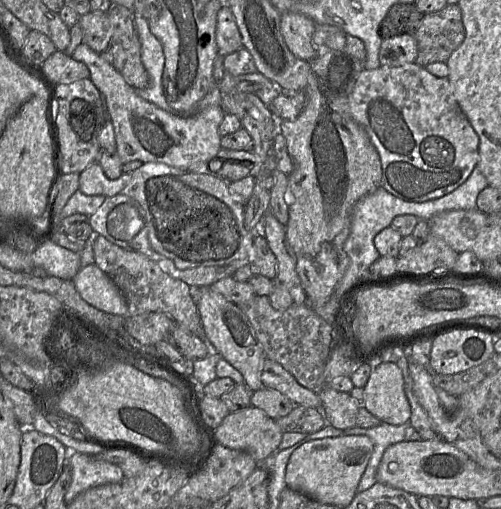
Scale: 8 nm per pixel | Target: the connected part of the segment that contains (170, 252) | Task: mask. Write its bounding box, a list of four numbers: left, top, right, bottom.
[121,162,253,269]

